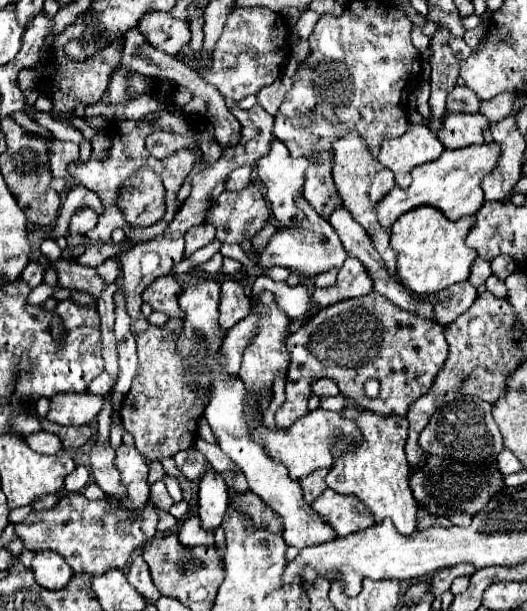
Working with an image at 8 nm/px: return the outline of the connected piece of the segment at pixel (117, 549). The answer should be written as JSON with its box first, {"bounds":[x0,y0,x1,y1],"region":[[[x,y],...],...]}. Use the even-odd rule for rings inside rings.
{"bounds":[16,493,158,575],"region":[[[84,493],[64,495],[52,509],[32,511],[24,521],[16,523],[16,535],[24,541],[24,547],[30,551],[56,551],[66,557],[66,563],[74,569],[74,573],[102,575],[108,569],[126,567],[130,555],[150,541],[156,533],[158,515],[154,511],[154,503],[150,501],[146,509],[138,515],[126,513],[118,509],[116,513],[106,513],[106,499],[88,501]]]}

